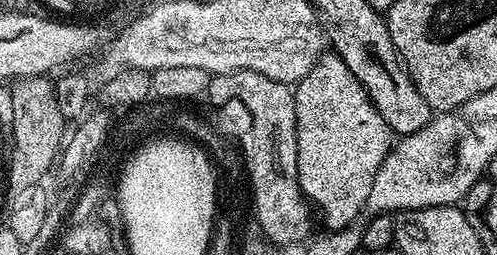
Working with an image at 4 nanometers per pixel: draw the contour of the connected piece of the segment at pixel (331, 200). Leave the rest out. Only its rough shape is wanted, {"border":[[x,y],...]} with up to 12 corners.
{"border":[[324,52],[294,87],[299,187],[328,231],[364,213],[393,132]]}

